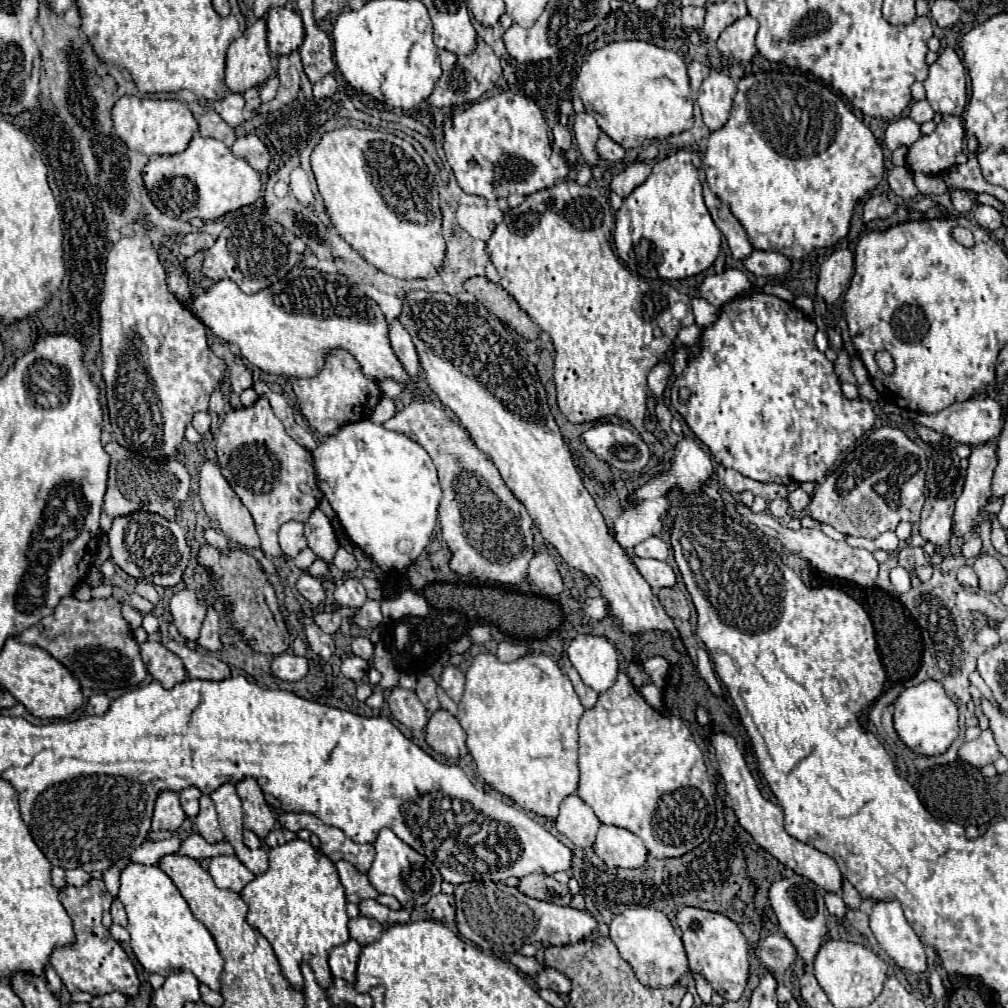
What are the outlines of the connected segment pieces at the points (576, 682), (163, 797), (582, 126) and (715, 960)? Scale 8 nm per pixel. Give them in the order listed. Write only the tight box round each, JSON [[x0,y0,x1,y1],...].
[[568,668,598,708],[152,790,186,830],[572,112,600,166],[678,906,750,1000]]

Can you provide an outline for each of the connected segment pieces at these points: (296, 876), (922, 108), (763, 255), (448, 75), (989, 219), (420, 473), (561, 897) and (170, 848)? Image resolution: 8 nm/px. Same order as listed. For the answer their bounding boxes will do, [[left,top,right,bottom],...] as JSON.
[[240,840,350,988],[910,100,934,124],[744,250,790,276],[428,40,502,108],[974,204,1002,230],[314,420,442,572],[520,874,572,906],[130,834,182,866]]

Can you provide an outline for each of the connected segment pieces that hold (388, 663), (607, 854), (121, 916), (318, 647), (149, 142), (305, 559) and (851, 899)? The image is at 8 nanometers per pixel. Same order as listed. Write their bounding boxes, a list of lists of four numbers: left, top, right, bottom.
[[368,644,398,690],[594,824,646,868],[112,898,128,926],[302,618,334,658],[112,96,198,154],[294,548,318,570],[842,880,862,910]]

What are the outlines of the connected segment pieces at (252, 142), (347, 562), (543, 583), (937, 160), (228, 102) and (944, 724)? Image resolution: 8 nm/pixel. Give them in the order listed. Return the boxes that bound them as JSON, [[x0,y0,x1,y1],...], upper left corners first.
[[232,134,270,172],[332,548,358,572],[528,552,562,598],[906,116,964,174],[220,94,246,128],[894,680,958,756]]

